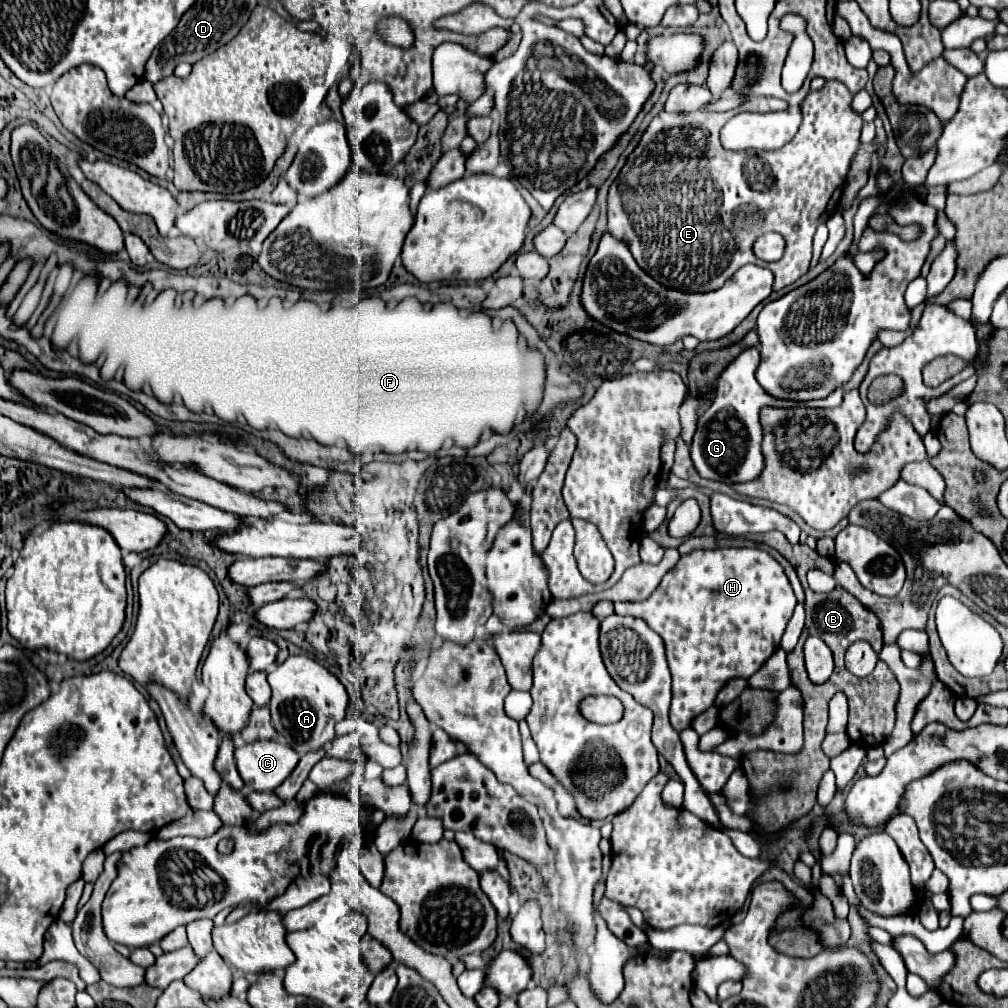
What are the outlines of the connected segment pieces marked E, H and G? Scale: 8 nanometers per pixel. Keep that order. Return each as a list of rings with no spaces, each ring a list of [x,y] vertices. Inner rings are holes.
[[[834,79],[826,81],[820,91],[810,91],[800,105],[804,119],[798,135],[782,149],[774,151],[722,149],[722,125],[728,121],[728,117],[746,111],[746,103],[724,113],[698,111],[690,115],[680,113],[678,117],[674,113],[660,111],[646,127],[636,149],[632,151],[632,157],[626,159],[618,177],[610,185],[606,199],[608,231],[622,239],[630,247],[636,263],[658,283],[668,285],[668,289],[686,293],[710,293],[714,289],[720,289],[724,281],[746,263],[768,267],[774,273],[774,291],[792,285],[808,271],[814,231],[838,209],[850,159],[860,145],[862,117],[850,109],[850,101],[852,93],[846,89],[846,85]],[[768,231],[780,233],[786,241],[784,255],[776,263],[764,263],[752,251],[756,237]]]
[[[730,547],[714,551],[692,551],[664,575],[656,591],[640,603],[616,603],[618,615],[644,619],[664,641],[666,659],[672,671],[672,705],[670,723],[676,731],[686,729],[692,719],[716,701],[716,695],[730,679],[748,679],[776,651],[788,619],[796,607],[796,595],[778,561],[756,547]]]
[[[756,347],[742,351],[718,377],[718,389],[714,401],[698,419],[698,429],[692,439],[690,457],[696,471],[706,479],[732,485],[732,483],[752,481],[754,477],[758,477],[764,467],[764,459],[760,451],[760,441],[762,441],[762,427],[758,421],[760,409],[764,405],[794,408],[794,401],[766,395],[766,391],[758,385],[754,377],[758,363],[760,363],[760,355]]]

